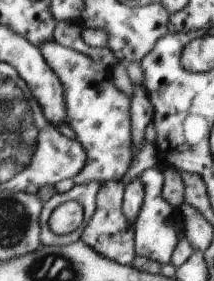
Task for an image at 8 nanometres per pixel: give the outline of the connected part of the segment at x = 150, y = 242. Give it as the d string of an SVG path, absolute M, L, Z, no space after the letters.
M163 167L150 168L143 171L141 179L145 189L145 197L142 209L140 209L140 213L138 213L134 223L136 253L138 256L144 256L167 264L172 261L172 253L178 247L178 233L180 233L182 227L178 225L178 221L172 221L174 207L170 205L169 200L163 195L165 183Z

